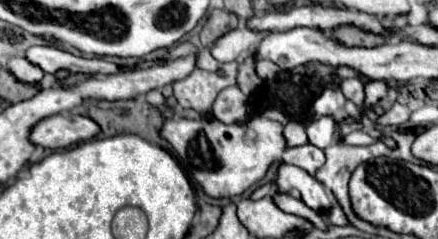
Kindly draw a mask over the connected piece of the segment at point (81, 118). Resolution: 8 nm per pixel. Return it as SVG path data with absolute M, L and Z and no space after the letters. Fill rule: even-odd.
M58 113L42 119L30 133L30 141L48 149L64 149L80 141L94 139L100 125L82 113Z

